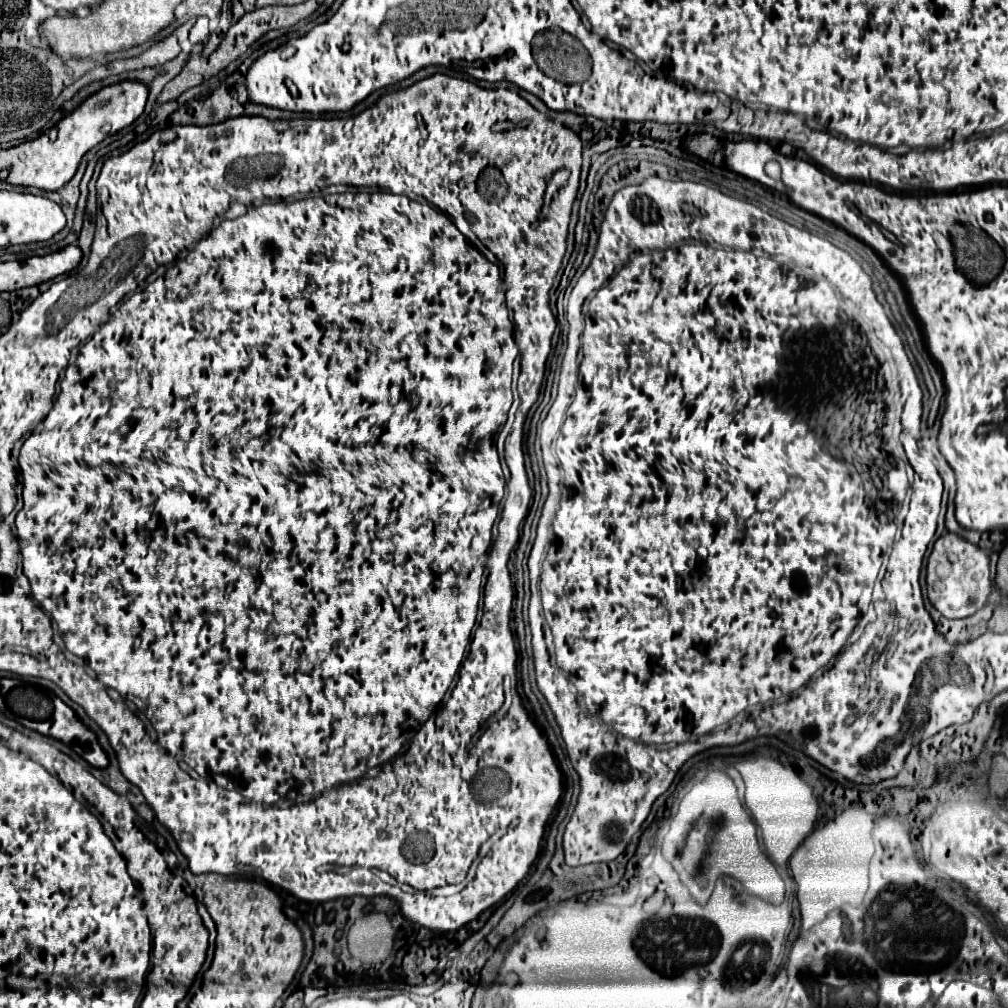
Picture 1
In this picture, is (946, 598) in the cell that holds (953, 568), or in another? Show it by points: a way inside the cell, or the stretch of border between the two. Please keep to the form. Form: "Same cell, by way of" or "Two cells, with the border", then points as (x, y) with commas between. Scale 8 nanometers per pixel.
Same cell, by way of (950, 582)

